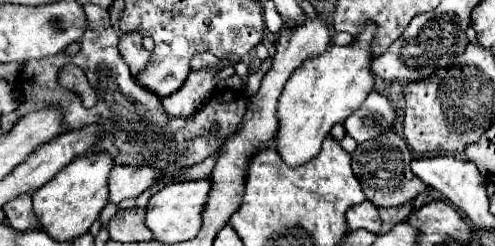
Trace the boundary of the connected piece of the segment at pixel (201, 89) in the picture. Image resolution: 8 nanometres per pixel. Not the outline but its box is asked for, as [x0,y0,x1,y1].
[161,55,239,117]

